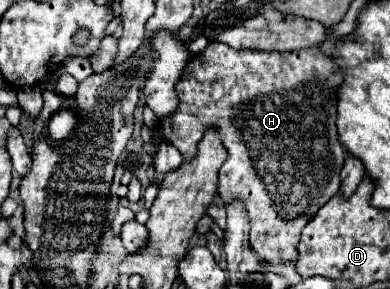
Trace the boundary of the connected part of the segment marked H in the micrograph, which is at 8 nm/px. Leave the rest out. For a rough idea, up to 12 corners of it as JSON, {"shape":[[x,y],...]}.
{"shape":[[210,42],[164,138],[228,148],[218,194],[294,262],[338,192],[338,88],[320,48]]}

